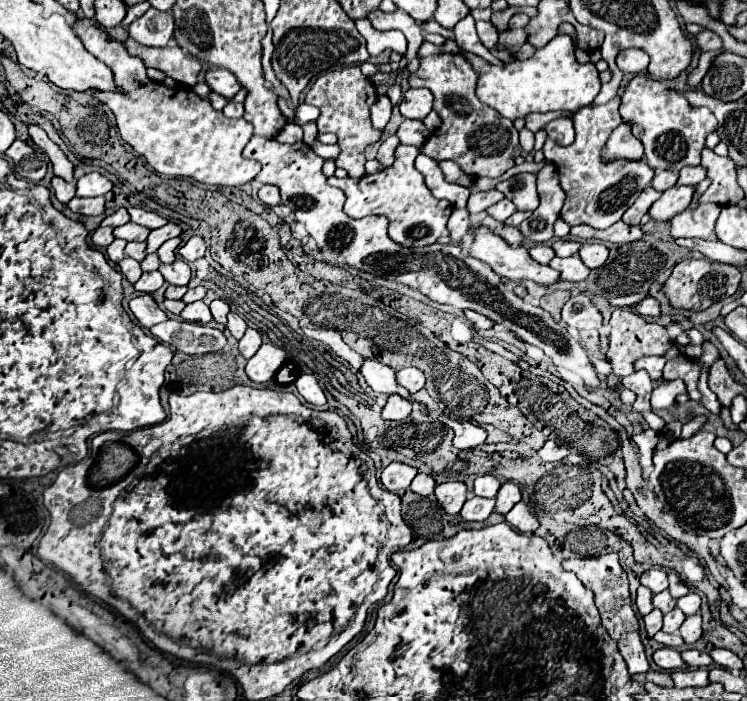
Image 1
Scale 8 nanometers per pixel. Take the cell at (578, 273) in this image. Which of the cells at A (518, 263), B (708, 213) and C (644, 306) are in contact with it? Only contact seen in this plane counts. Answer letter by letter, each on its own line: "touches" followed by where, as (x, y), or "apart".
A: touches (556, 270)
B: apart
C: apart

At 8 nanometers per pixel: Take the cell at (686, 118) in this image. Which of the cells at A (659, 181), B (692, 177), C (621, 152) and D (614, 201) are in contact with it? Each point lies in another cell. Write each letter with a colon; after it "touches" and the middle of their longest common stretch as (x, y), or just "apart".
A: touches (670, 170)
B: touches (689, 165)
C: touches (636, 137)
D: touches (619, 112)

